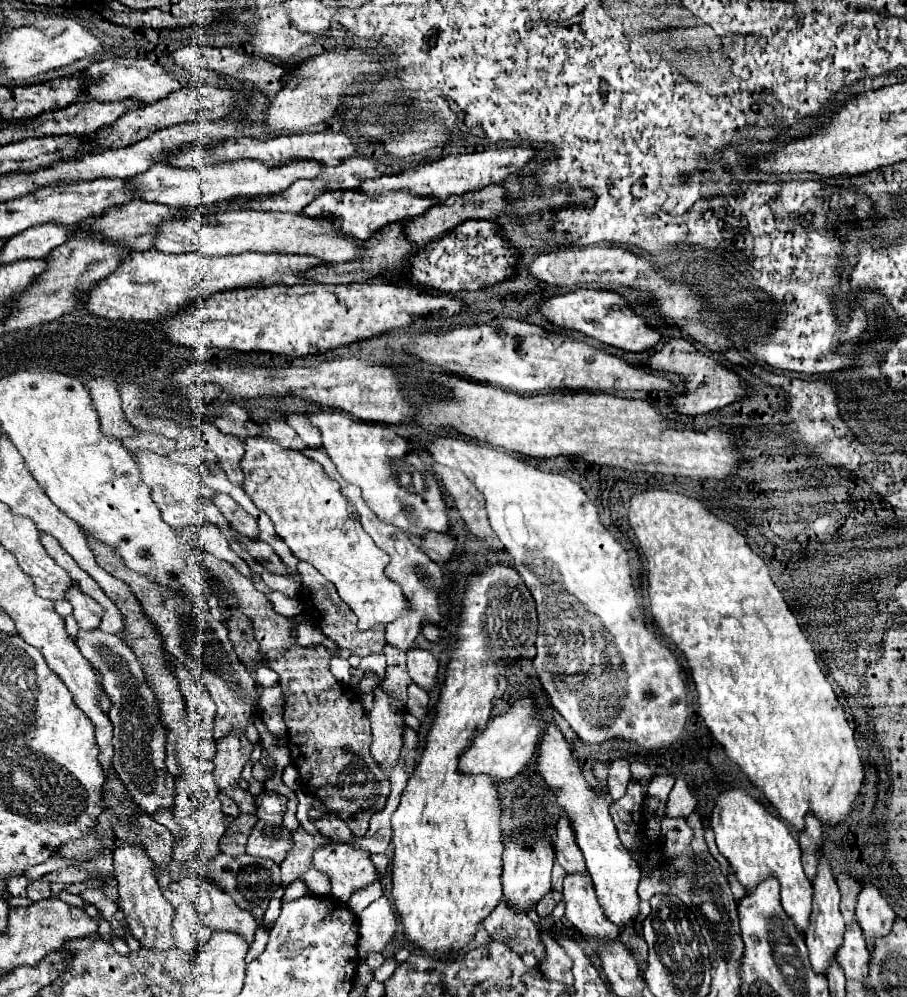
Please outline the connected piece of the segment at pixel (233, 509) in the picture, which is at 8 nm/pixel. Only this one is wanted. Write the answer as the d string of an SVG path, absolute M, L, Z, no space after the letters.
M215 492L213 494L213 504L221 510L221 514L227 518L227 522L243 536L249 536L249 538L257 538L259 536L259 528L257 528L257 522L253 516L249 516L237 502L233 502L233 498L229 494L221 494L221 492Z

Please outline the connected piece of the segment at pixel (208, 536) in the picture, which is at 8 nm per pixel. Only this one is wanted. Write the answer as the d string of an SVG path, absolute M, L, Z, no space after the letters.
M205 522L205 528L203 528L203 530L205 530L205 546L207 546L207 550L209 550L211 554L215 554L215 556L221 558L221 560L231 562L241 574L245 574L245 576L251 574L251 568L247 566L247 562L245 562L243 558L239 558L239 556L231 550L225 534L223 534L215 524Z

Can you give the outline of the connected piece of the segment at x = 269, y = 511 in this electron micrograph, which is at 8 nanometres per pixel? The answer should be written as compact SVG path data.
M251 436L243 444L243 490L253 504L271 518L277 536L291 552L299 560L313 564L335 584L341 600L357 614L359 628L387 626L397 616L403 616L403 612L407 612L403 592L397 584L387 580L383 572L389 564L389 556L379 550L361 528L355 508L343 498L339 484L323 474L321 464L299 450L281 448L279 442L269 436Z

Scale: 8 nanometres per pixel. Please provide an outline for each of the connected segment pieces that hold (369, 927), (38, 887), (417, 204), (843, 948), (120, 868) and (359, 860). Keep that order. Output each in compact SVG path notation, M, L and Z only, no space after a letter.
M381 896L379 900L371 902L359 916L359 950L361 956L367 958L369 952L373 952L373 946L385 946L397 928L397 914L387 900L387 896Z
M29 882L29 886L27 886L27 896L29 896L33 902L39 902L39 900L49 898L49 896L51 896L51 892L49 892L49 884Z
M335 190L317 196L309 206L303 208L303 214L329 218L337 228L341 228L345 234L353 236L355 240L369 240L383 226L405 218L421 216L435 202L437 200L431 200L431 196L421 198L421 196L411 196L411 192L383 192L383 196L367 196L367 192L359 190Z
M853 922L847 926L843 944L839 946L837 952L837 962L845 970L847 978L857 978L861 980L867 972L867 962L869 962L869 950L863 938L863 932L859 930L859 924Z
M121 844L113 850L113 866L119 882L119 908L125 912L131 934L145 948L171 948L173 946L173 906L165 900L155 876L155 864L143 844Z
M325 844L313 852L313 868L329 876L333 898L349 900L349 896L379 878L369 860L369 852L361 852L349 844Z

